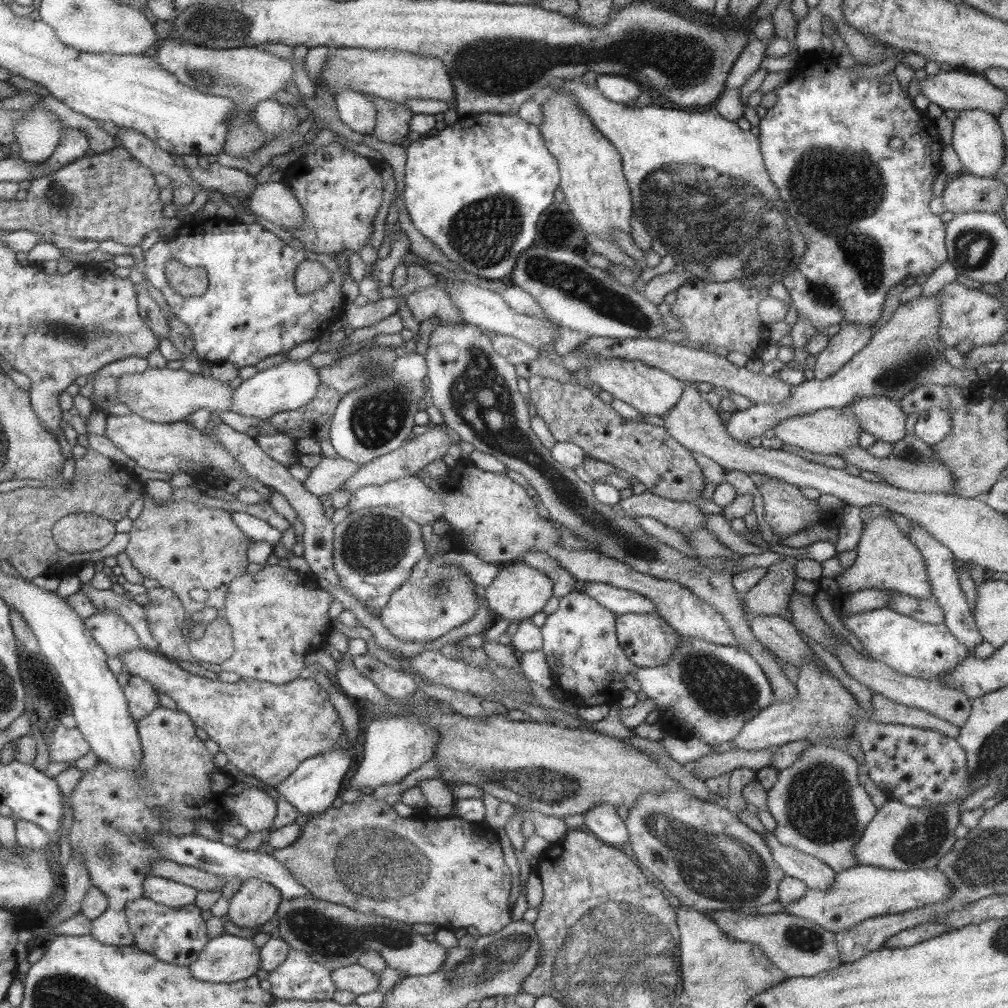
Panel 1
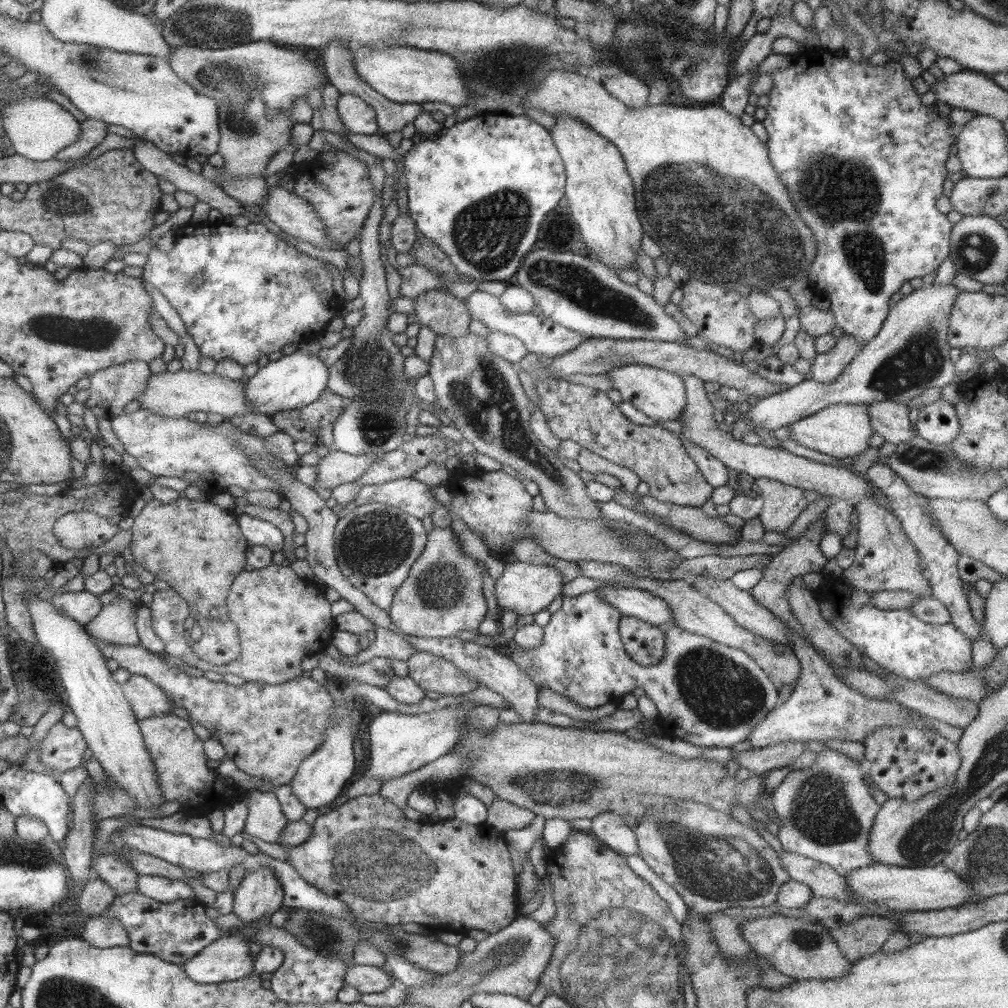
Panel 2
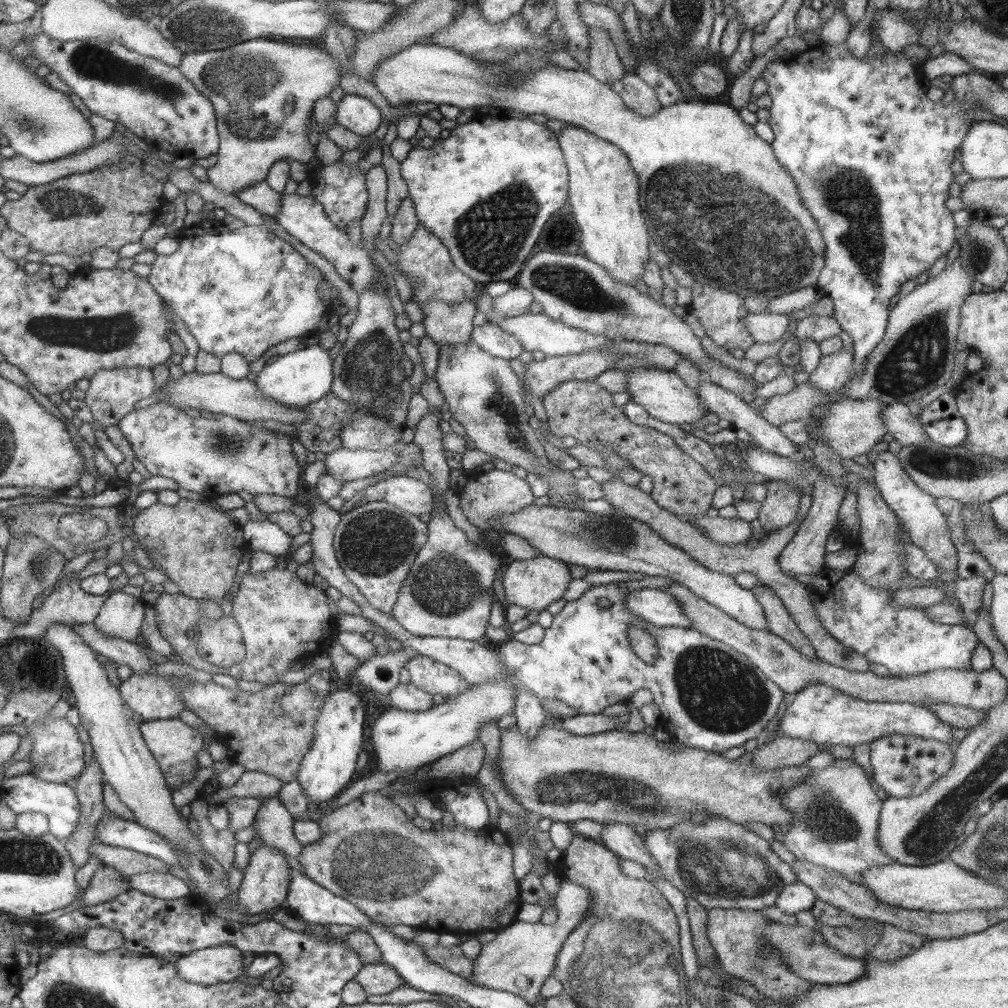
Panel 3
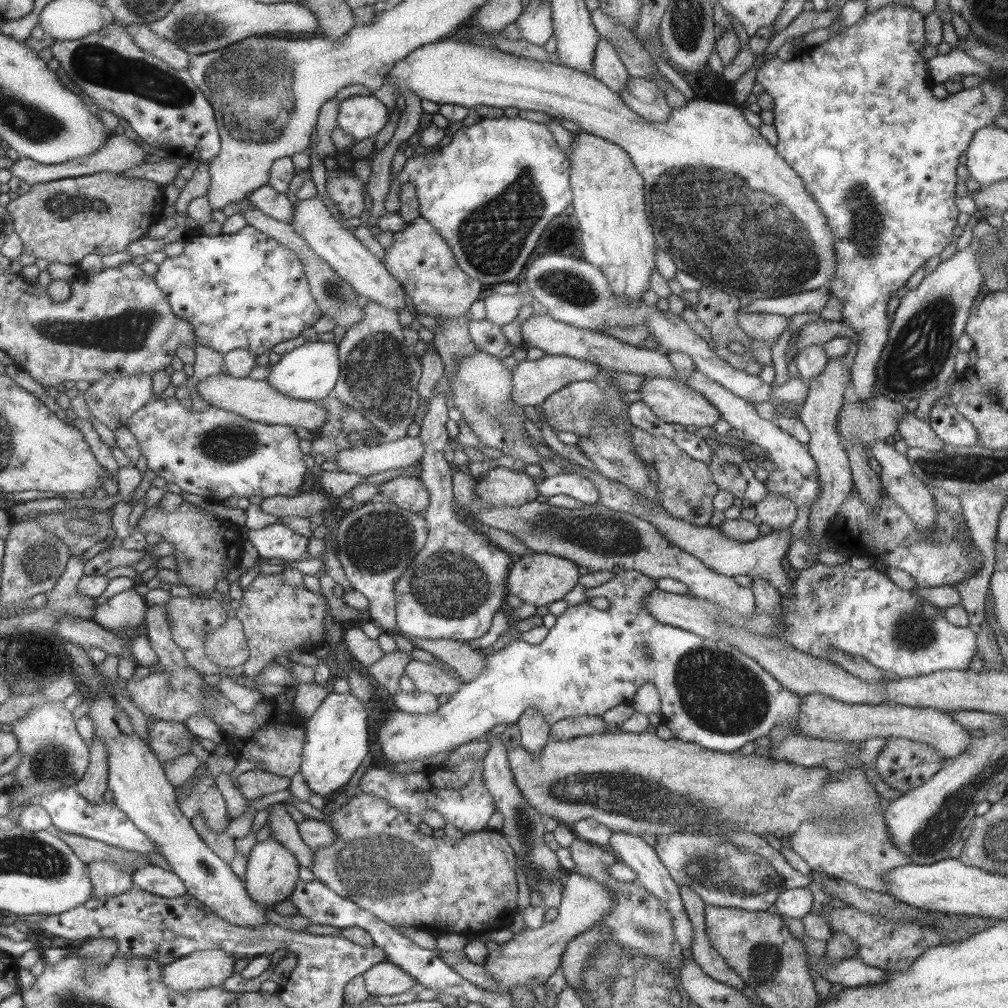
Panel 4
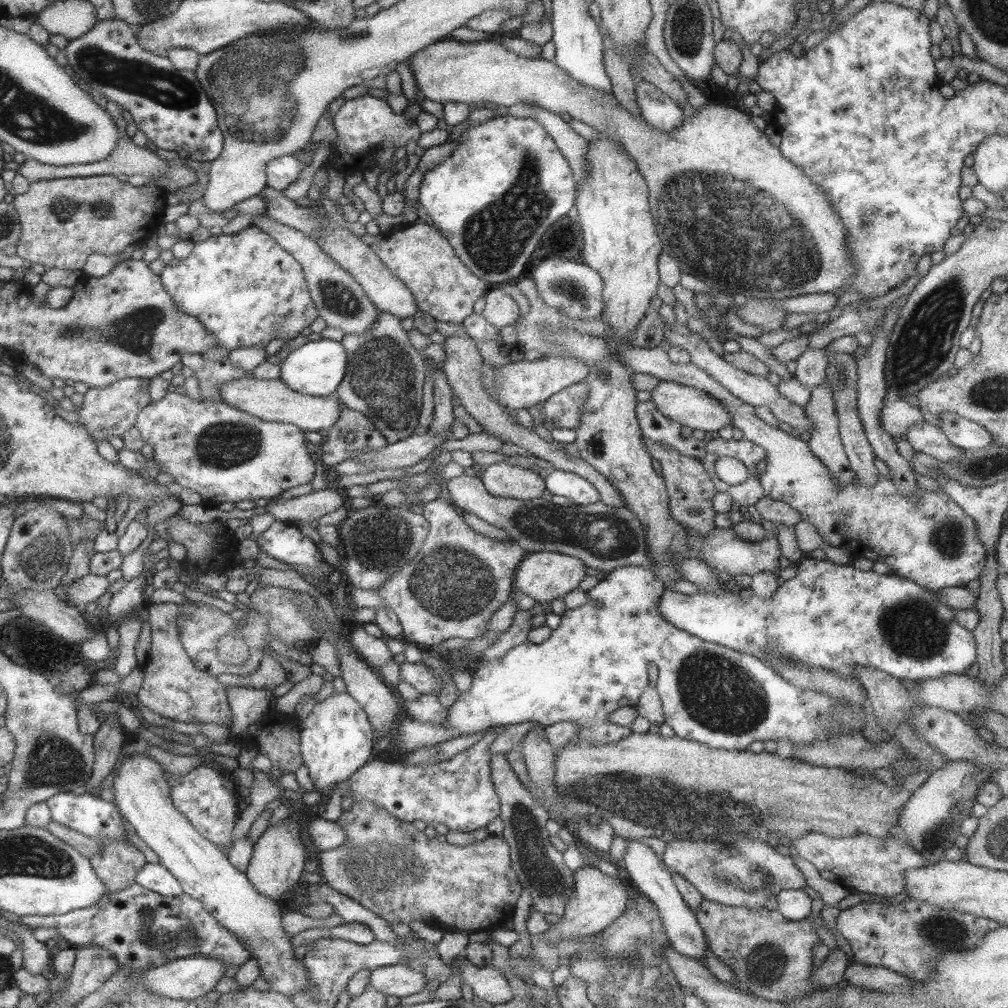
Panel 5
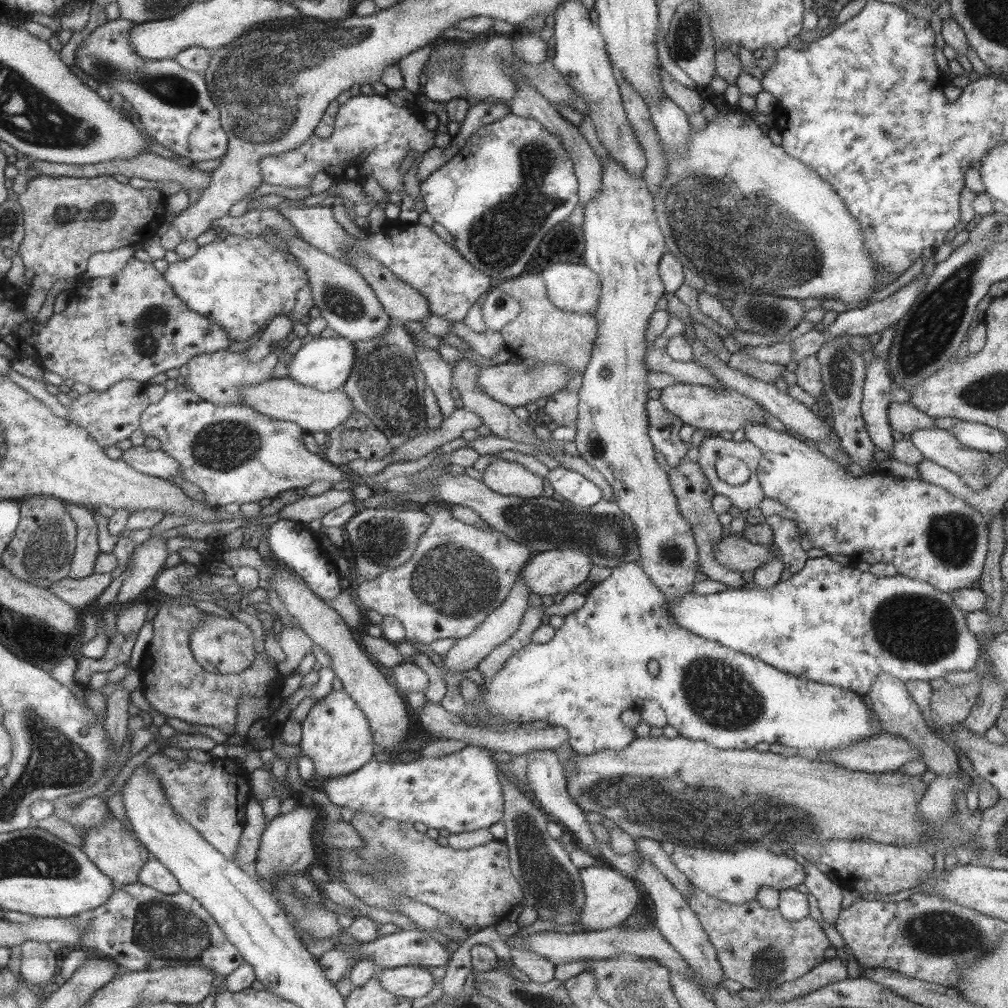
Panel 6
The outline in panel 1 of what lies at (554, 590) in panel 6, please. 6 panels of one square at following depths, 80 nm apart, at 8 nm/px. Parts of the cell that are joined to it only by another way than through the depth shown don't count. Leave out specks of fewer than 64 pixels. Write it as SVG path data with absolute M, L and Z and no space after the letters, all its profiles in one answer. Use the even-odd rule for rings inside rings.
M505 563L501 570L497 572L493 582L485 588L485 601L494 619L503 618L512 622L514 620L523 621L540 612L547 600L553 596L551 580L547 579L543 573L522 563Z

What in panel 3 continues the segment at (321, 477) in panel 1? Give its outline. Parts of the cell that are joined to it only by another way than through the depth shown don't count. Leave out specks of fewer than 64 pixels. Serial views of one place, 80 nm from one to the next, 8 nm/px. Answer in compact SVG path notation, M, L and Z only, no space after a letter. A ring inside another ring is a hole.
M398 440L393 446L385 450L347 450L339 447L329 452L321 460L324 464L324 474L335 480L357 480L371 477L389 468L398 455L398 450L405 443Z

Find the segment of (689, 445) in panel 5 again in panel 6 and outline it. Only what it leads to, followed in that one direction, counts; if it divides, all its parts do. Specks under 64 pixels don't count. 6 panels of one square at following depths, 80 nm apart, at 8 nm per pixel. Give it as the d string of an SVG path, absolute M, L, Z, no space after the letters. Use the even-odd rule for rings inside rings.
M647 399L644 404L647 436L655 451L661 452L669 467L676 465L689 450L689 443L678 437L682 422L662 407L659 399Z

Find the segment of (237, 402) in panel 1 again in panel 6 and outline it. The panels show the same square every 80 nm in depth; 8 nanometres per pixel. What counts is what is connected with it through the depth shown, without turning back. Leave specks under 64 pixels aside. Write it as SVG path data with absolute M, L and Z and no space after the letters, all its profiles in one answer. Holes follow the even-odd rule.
M317 338L301 345L301 348L290 358L287 368L287 377L292 378L301 386L310 386L321 392L331 392L342 386L353 364L353 345L349 340L338 338Z

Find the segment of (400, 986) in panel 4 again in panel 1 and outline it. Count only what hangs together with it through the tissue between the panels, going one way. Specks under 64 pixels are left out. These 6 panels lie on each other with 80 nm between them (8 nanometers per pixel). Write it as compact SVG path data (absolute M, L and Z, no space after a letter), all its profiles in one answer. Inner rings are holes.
M356 962L347 966L332 969L330 978L337 990L348 990L351 994L359 996L376 990L379 974L359 966Z

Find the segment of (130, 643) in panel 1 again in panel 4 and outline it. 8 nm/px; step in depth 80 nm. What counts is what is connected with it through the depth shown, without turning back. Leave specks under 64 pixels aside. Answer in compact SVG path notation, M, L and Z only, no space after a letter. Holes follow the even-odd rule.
M129 588L99 604L92 621L118 636L132 634L142 628L147 608L143 598Z

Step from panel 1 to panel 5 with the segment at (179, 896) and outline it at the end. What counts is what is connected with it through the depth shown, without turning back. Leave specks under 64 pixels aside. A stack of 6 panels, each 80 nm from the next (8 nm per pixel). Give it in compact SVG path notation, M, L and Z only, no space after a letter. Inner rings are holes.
M145 863L137 871L134 883L161 896L177 896L182 893L179 881L159 863Z

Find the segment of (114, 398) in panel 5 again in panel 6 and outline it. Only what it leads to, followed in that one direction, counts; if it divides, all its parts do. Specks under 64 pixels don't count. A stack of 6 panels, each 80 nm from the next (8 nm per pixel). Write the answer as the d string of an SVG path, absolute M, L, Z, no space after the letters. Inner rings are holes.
M125 379L101 392L90 390L71 401L67 407L67 420L82 426L99 446L115 446L117 441L127 439L135 429L139 429L141 411L149 404L146 387L147 383Z

